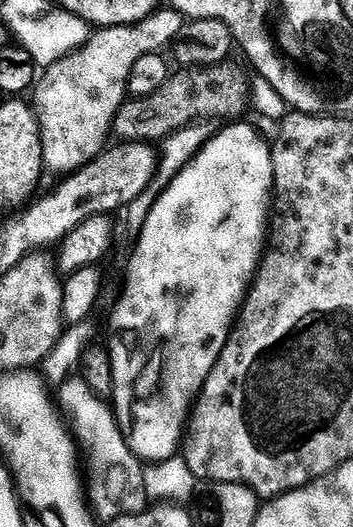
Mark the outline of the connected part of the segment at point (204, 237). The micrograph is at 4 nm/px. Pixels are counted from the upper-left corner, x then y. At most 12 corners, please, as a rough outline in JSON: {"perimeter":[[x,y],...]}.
{"perimeter":[[157,199],[112,313],[116,421],[177,456],[270,209]]}

